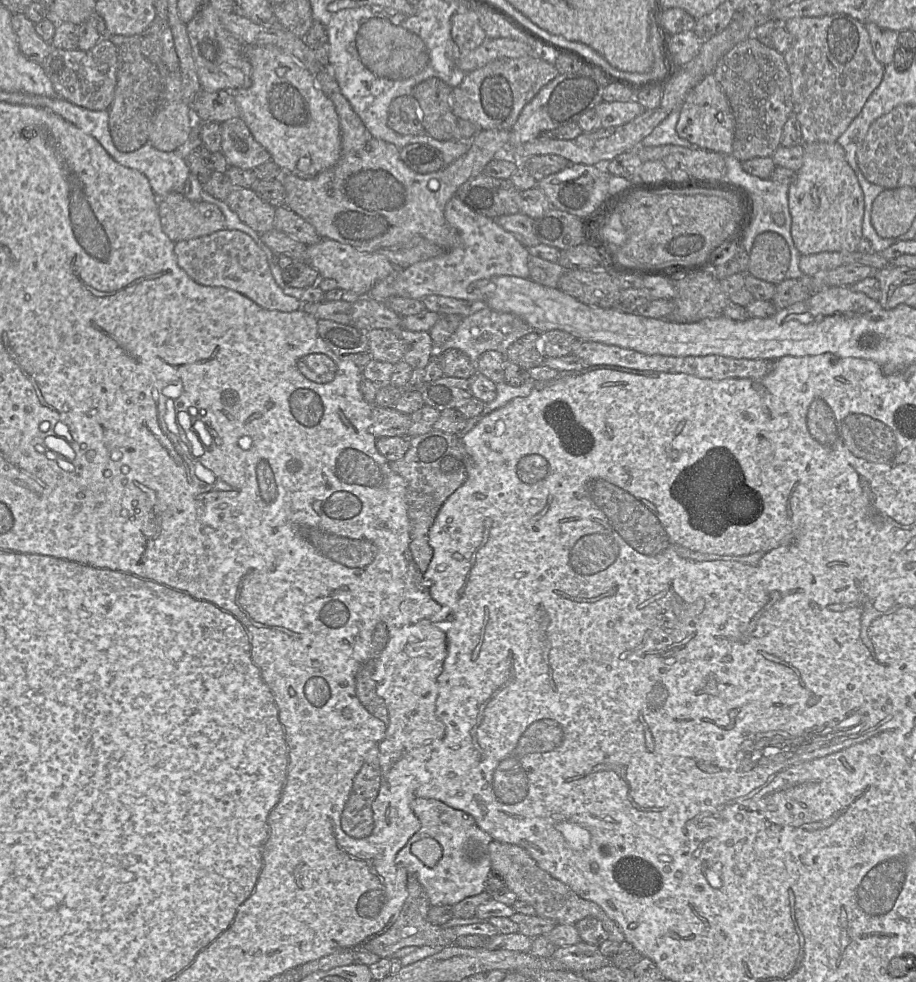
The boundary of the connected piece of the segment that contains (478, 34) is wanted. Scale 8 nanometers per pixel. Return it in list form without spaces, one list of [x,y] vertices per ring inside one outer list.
[[[467,3],[458,4],[458,9],[452,16],[451,23],[451,37],[459,53],[468,53],[478,48],[487,39],[477,14],[467,8]]]

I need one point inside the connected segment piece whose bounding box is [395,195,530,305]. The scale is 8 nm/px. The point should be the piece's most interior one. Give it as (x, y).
(487, 250)

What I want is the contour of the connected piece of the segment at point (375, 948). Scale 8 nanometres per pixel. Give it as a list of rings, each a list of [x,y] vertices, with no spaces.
[[[408,873],[407,889],[408,896],[393,925],[383,934],[366,942],[366,949],[368,952],[378,955],[379,958],[391,958],[398,950],[409,946],[443,948],[455,944],[455,941],[462,936],[480,935],[491,938],[500,933],[489,921],[468,925],[458,925],[450,928],[433,925],[428,920],[428,911],[431,904],[424,888],[414,874]]]

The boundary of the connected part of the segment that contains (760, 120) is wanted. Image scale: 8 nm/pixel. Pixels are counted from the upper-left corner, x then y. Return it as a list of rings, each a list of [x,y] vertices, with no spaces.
[[[750,36],[719,60],[713,75],[728,98],[735,119],[732,155],[741,162],[771,157],[781,144],[784,124],[793,112],[791,78],[783,54],[759,42],[757,37]]]

